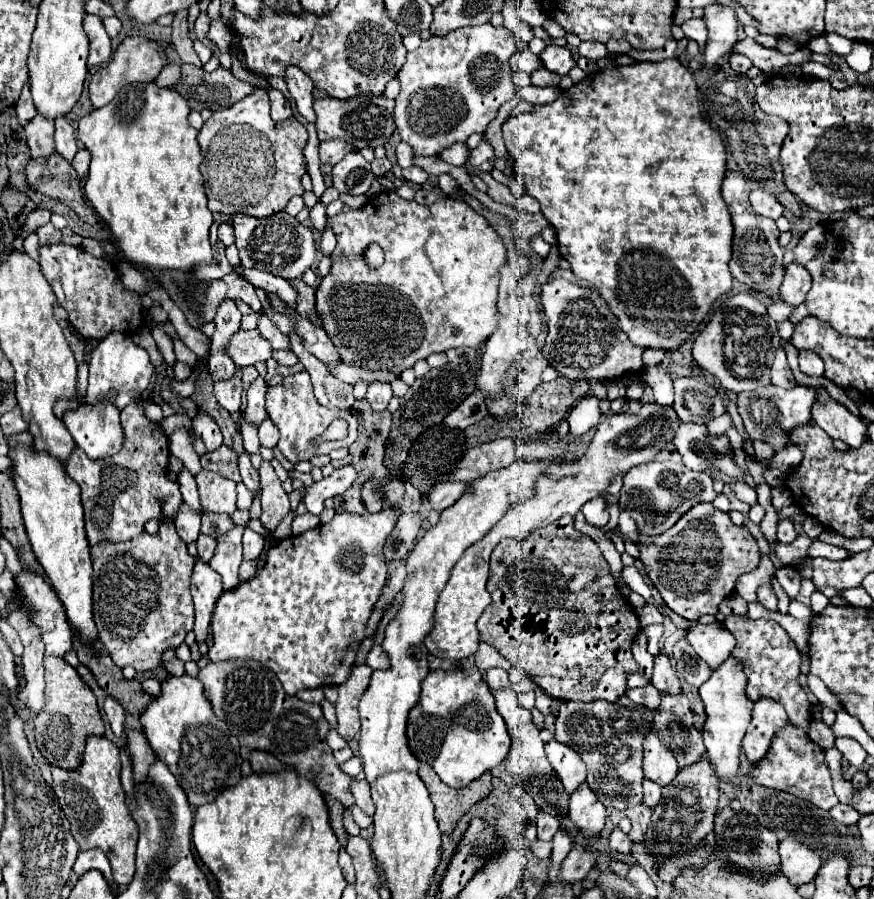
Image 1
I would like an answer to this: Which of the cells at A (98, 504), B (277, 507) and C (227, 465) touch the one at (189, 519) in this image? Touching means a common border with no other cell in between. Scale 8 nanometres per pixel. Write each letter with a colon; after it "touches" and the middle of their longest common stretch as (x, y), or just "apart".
A: touches (178, 513)
B: apart
C: apart

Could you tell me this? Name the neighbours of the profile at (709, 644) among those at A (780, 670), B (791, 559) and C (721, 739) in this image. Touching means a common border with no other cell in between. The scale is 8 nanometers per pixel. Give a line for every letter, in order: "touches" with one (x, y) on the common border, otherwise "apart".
A: touches (731, 634)
B: apart
C: touches (721, 663)

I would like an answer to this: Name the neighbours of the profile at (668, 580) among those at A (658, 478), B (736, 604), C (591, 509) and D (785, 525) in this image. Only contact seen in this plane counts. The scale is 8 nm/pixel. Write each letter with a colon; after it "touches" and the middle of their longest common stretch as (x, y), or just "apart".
A: touches (675, 523)
B: touches (723, 600)
C: apart
D: apart

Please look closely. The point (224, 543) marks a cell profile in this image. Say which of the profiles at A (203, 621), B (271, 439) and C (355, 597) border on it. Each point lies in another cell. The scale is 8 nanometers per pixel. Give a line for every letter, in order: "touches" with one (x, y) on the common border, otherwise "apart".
A: touches (219, 576)
B: apart
C: touches (234, 588)

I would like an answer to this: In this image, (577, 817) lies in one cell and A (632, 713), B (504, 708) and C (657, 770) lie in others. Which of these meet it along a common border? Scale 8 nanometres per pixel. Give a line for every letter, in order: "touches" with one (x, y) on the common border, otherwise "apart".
A: touches (596, 796)
B: touches (567, 805)
C: apart

